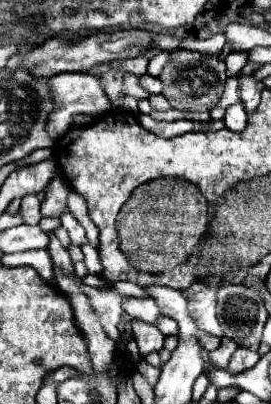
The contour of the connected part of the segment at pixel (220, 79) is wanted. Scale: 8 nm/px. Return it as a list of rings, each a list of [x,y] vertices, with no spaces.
[[[176,50],[172,60],[164,66],[162,74],[158,76],[164,82],[164,96],[170,100],[172,108],[176,110],[192,110],[192,112],[210,112],[218,106],[220,96],[224,92],[226,82],[226,66],[216,56]]]

